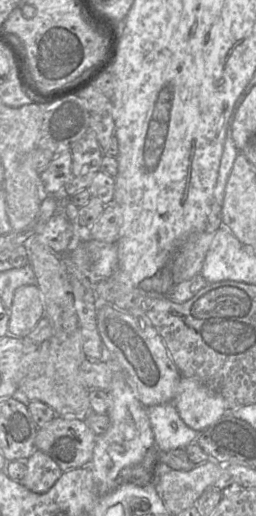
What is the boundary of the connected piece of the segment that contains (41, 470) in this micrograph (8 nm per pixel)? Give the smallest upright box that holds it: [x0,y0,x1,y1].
[19,450,64,494]

